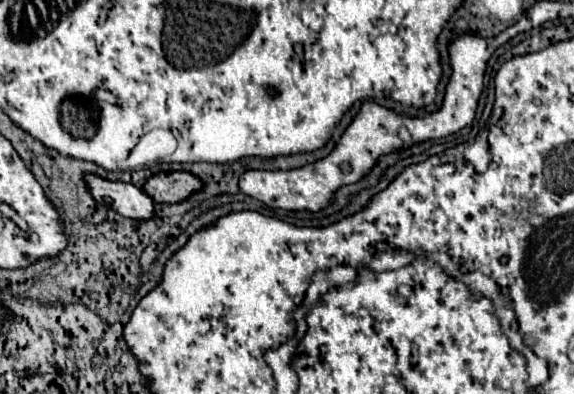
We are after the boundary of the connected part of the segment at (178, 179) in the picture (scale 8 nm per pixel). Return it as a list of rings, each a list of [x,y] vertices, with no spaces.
[[[170,171],[170,173],[156,173],[146,179],[144,193],[152,197],[156,203],[178,203],[186,199],[192,191],[198,191],[202,183],[198,177],[186,171]]]

